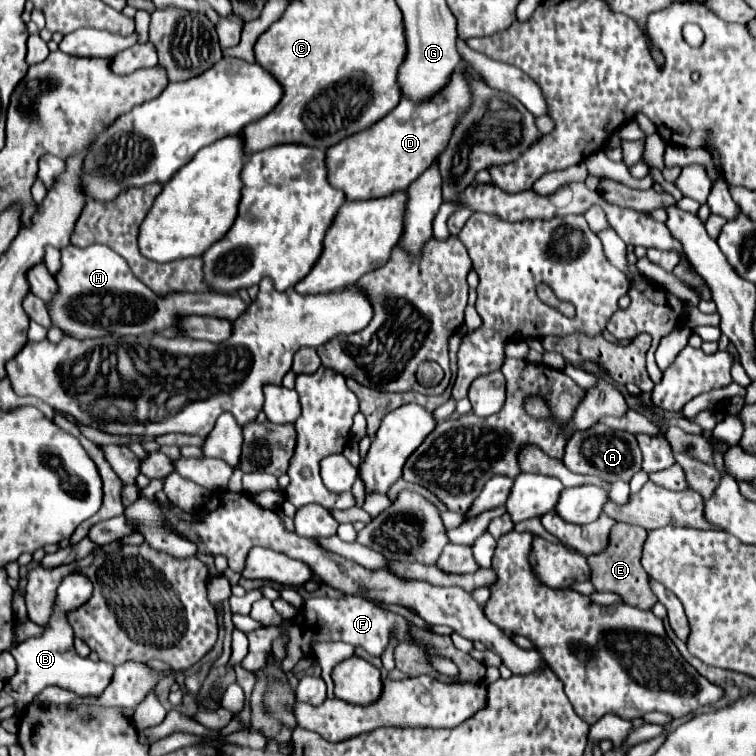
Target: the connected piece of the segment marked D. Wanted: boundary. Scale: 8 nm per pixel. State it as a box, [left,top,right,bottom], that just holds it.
[325,70,467,200]

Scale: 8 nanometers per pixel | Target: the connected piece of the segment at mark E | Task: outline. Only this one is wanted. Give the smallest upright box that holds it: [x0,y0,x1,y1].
[589,522,657,610]

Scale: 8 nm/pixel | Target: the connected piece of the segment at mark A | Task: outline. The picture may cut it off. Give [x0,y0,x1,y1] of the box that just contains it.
[563,424,643,482]

